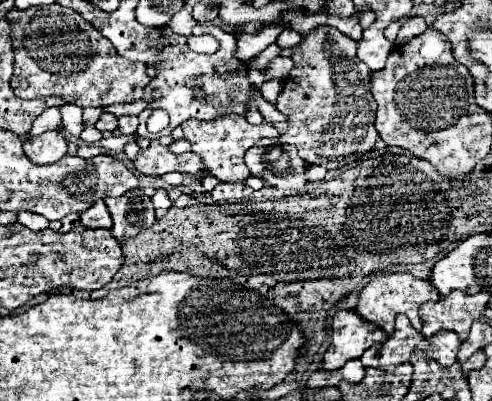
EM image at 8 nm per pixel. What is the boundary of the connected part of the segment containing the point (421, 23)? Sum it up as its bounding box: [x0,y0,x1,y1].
[395,16,427,46]

